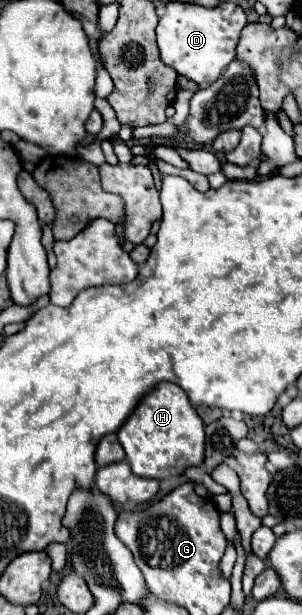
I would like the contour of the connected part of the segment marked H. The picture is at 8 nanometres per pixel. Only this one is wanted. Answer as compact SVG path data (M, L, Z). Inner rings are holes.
M163 382L159 384L159 388L155 388L155 392L151 390L139 402L131 418L123 424L123 428L119 428L117 434L109 434L101 438L95 452L95 462L99 468L103 468L107 464L121 462L127 456L133 474L141 478L165 480L173 474L183 474L187 468L181 468L181 464L199 466L203 462L203 452L205 452L203 420L197 416L183 388L171 382Z

